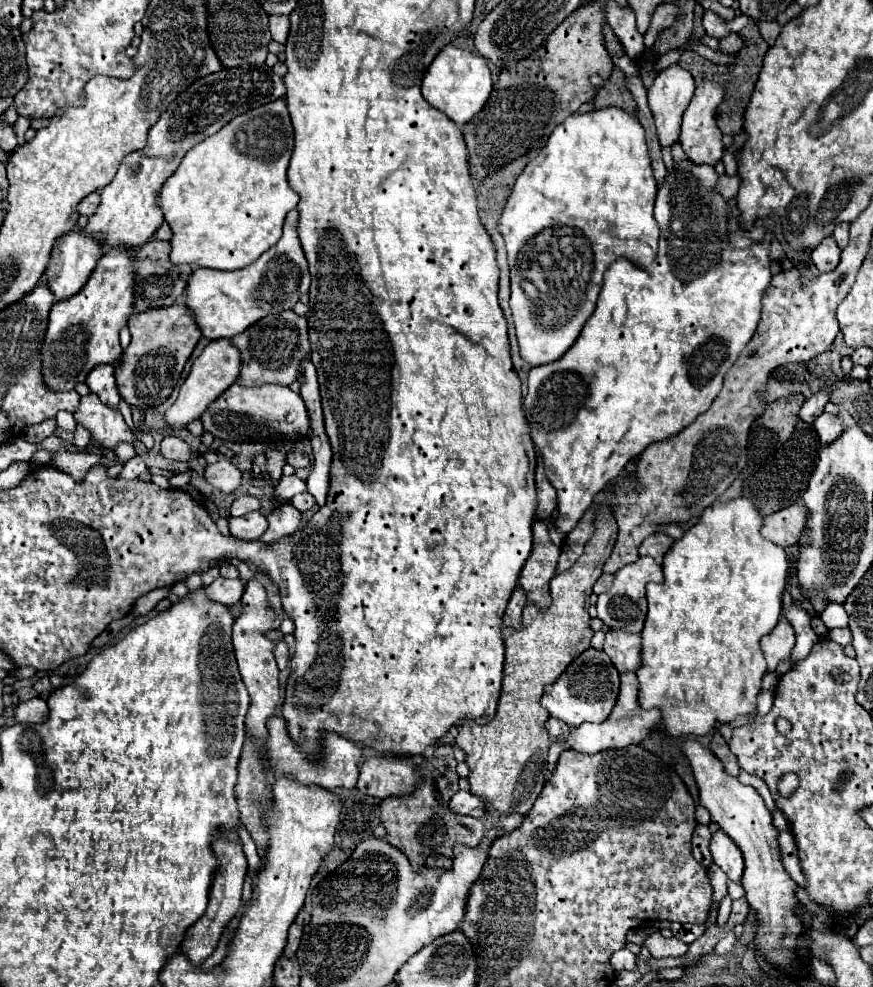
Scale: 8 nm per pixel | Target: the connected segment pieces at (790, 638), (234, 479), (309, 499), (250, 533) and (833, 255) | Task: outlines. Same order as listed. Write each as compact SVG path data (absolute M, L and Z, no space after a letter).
M782 617L778 621L778 625L766 637L762 637L760 643L764 649L768 671L774 671L780 661L790 657L790 651L794 647L794 629L792 629L790 621Z
M222 457L218 463L206 467L204 479L206 479L212 487L216 487L216 489L228 493L228 491L234 491L234 489L242 483L242 473L240 473L228 459Z
M302 493L302 495L294 495L292 499L290 499L290 503L298 509L298 511L308 511L308 509L312 509L314 505L316 505L316 501L314 501L314 497L310 495L310 493Z
M252 511L244 517L230 517L230 533L236 539L244 539L244 541L252 541L252 539L260 539L262 533L268 529L268 521L260 511Z
M826 237L814 251L812 251L812 263L820 273L834 271L840 261L840 249L832 237Z

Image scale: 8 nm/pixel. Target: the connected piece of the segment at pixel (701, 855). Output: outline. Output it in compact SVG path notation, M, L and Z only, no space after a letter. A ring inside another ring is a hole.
M698 825L696 831L694 831L694 837L692 837L692 855L704 867L708 867L712 863L712 855L710 855L710 849L708 849L710 837L712 837L712 833L704 825Z

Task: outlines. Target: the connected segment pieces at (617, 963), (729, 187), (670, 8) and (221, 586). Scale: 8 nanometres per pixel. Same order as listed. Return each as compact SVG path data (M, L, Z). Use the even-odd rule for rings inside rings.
M626 947L624 949L620 949L620 951L616 951L614 955L612 955L612 967L616 969L616 971L622 971L622 969L626 969L626 971L634 971L638 965L636 965L636 961L638 961L638 957L632 953L632 951L628 951Z
M720 175L720 183L716 183L716 191L720 191L724 195L724 199L732 199L738 191L738 175L734 175L734 177Z
M660 3L660 7L656 7L656 13L652 13L652 19L650 19L650 27L646 31L646 47L652 47L654 41L658 39L658 35L672 27L674 19L678 15L678 7L676 3Z
M218 577L210 587L204 587L204 591L208 593L208 599L212 599L214 603L232 607L234 603L240 601L240 597L244 593L244 583L240 579Z

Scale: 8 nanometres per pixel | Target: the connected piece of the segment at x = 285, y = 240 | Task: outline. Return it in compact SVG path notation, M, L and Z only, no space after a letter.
M284 225L282 239L264 251L252 265L238 271L216 271L198 267L192 271L184 295L184 305L194 313L202 337L208 341L234 337L270 313L292 309L302 293L310 289L308 263L294 227Z

